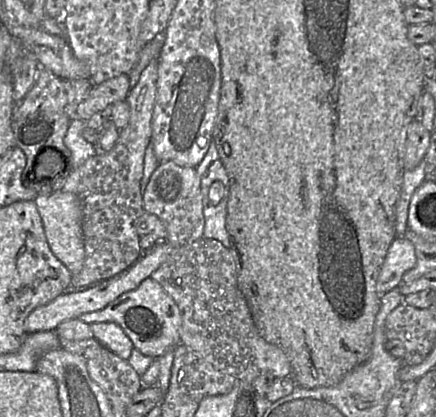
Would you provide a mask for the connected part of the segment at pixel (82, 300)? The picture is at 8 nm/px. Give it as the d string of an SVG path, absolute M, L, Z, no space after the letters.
M166 240L158 241L150 250L144 250L139 259L122 273L93 284L90 288L79 292L64 292L52 301L34 309L26 318L25 332L55 331L64 321L79 318L81 315L104 309L122 294L136 289L145 279L159 268L175 251L176 247Z

